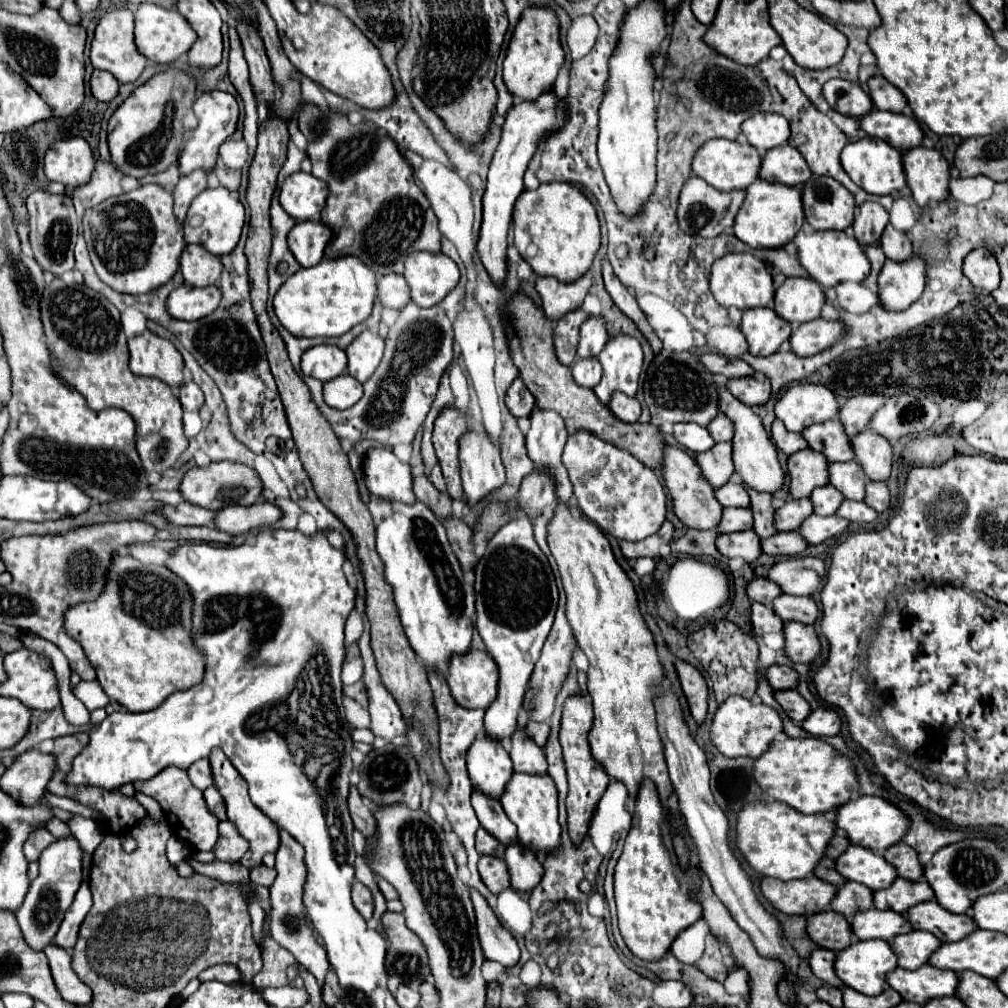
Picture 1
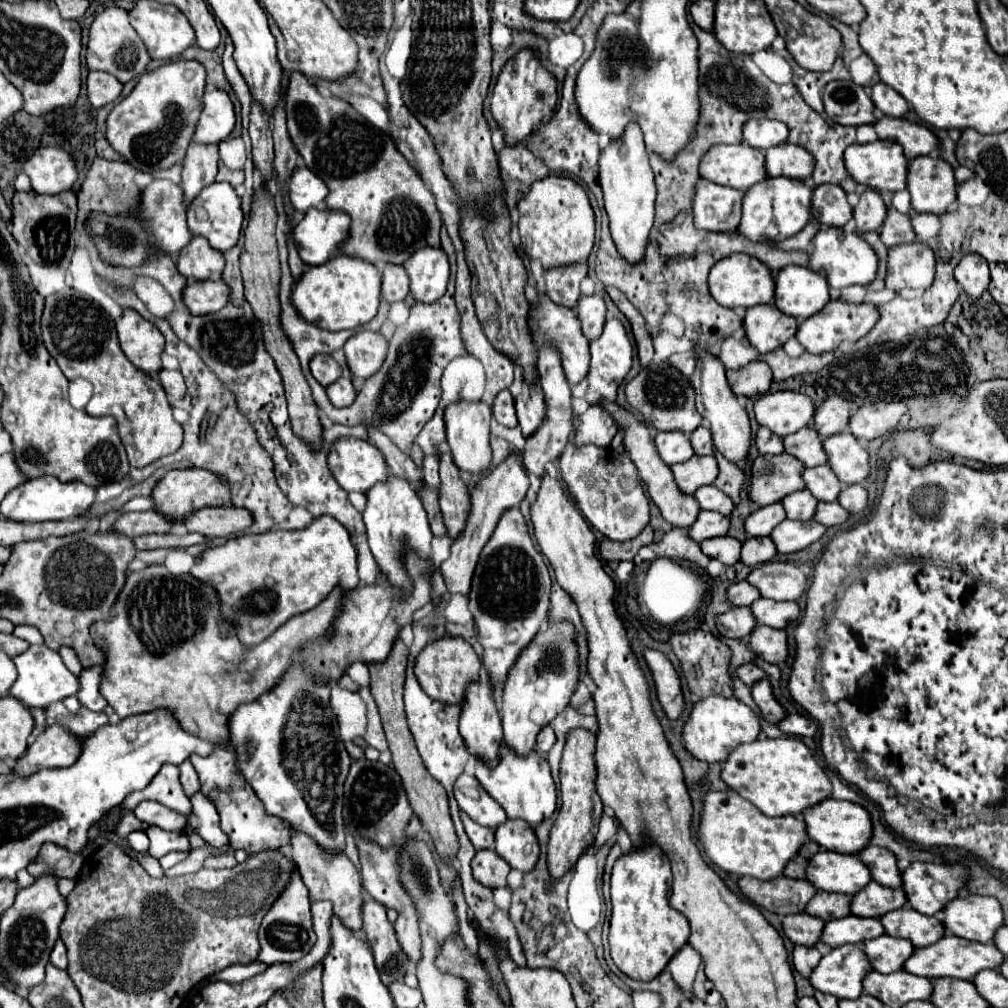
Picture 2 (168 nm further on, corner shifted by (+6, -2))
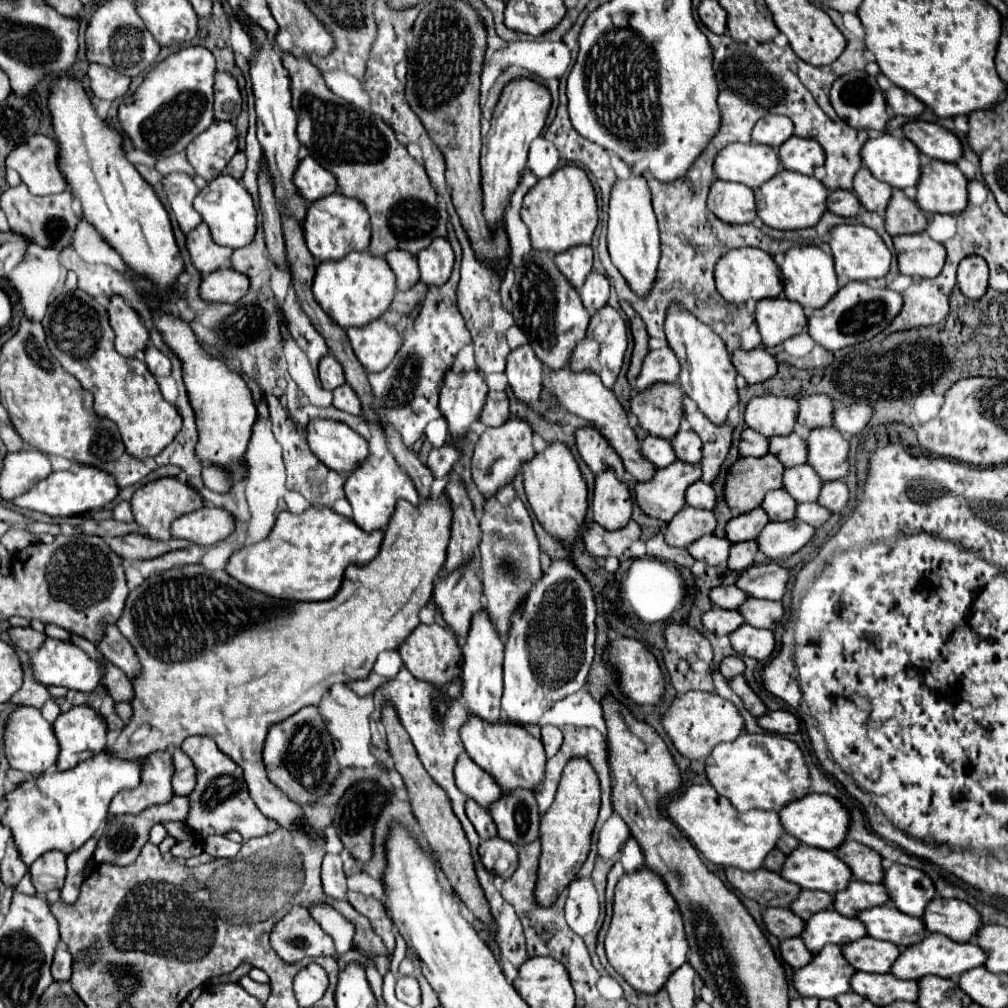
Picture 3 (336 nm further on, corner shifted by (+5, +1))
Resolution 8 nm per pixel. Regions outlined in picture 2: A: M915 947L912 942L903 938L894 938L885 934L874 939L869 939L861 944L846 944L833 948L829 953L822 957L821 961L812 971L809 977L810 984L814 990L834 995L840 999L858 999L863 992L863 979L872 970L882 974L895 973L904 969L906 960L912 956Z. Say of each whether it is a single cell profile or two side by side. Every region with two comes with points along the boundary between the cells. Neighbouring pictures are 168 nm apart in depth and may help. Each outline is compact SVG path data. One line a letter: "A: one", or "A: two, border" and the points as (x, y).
A: two, border (862, 945), (863, 952), (869, 959), (870, 966), (873, 969)

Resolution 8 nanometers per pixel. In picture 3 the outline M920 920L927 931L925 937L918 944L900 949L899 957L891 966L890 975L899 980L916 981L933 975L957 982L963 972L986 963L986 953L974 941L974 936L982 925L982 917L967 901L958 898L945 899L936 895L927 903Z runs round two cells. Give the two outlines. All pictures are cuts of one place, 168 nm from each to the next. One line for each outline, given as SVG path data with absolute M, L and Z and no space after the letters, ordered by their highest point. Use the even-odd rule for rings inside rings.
M934 896L923 911L920 920L928 933L948 936L956 943L974 941L982 917L975 907L958 898L940 898Z
M926 933L923 940L918 944L902 947L899 957L895 959L890 969L890 975L899 978L899 980L920 980L924 976L933 975L940 978L949 978L949 980L958 981L963 972L983 966L987 961L987 955L982 948L979 948L975 941L966 943L956 943L948 939L948 936L942 936L936 933Z

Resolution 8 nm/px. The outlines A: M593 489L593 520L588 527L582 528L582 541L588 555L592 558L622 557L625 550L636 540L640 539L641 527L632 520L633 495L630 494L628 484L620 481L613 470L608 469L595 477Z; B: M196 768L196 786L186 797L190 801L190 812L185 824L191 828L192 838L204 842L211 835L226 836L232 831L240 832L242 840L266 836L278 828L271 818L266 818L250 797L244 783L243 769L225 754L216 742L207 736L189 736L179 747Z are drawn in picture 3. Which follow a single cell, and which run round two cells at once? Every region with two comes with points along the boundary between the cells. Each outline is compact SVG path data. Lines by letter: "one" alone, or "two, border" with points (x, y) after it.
A: two, border (631, 518), (623, 527), (614, 530), (608, 530), (594, 520)
B: one

